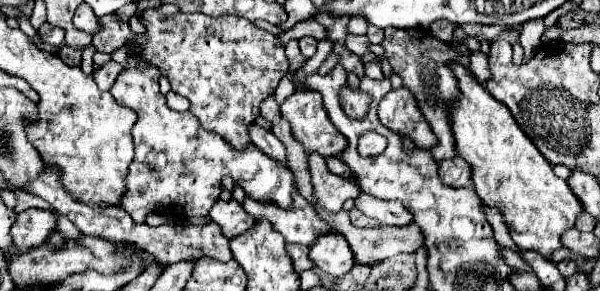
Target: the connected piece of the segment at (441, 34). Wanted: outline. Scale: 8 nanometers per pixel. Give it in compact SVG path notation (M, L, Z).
M440 20L440 22L434 22L434 24L430 26L432 34L434 34L438 40L444 40L444 42L452 42L454 28L456 28L456 24L452 24L452 22L448 22L448 20Z

